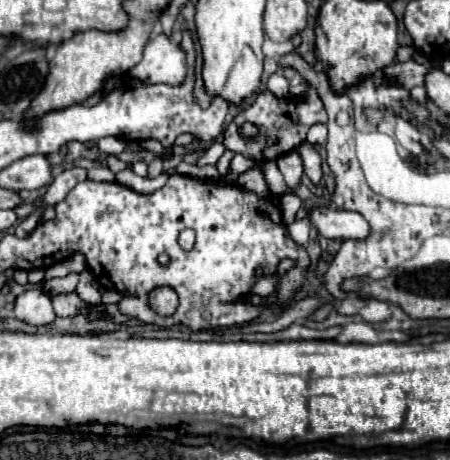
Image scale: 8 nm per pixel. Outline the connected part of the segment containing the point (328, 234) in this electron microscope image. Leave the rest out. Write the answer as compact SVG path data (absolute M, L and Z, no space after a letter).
M315 206L307 210L307 216L311 224L317 228L317 232L325 238L363 240L369 234L369 224L357 212Z

